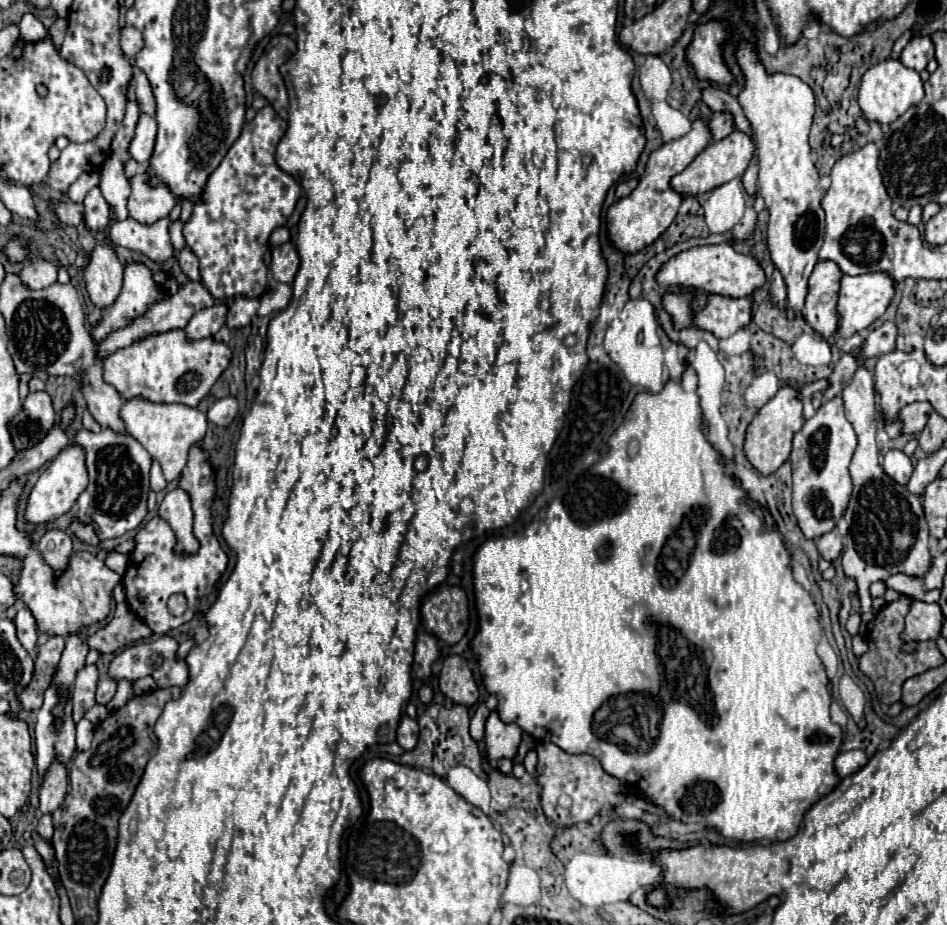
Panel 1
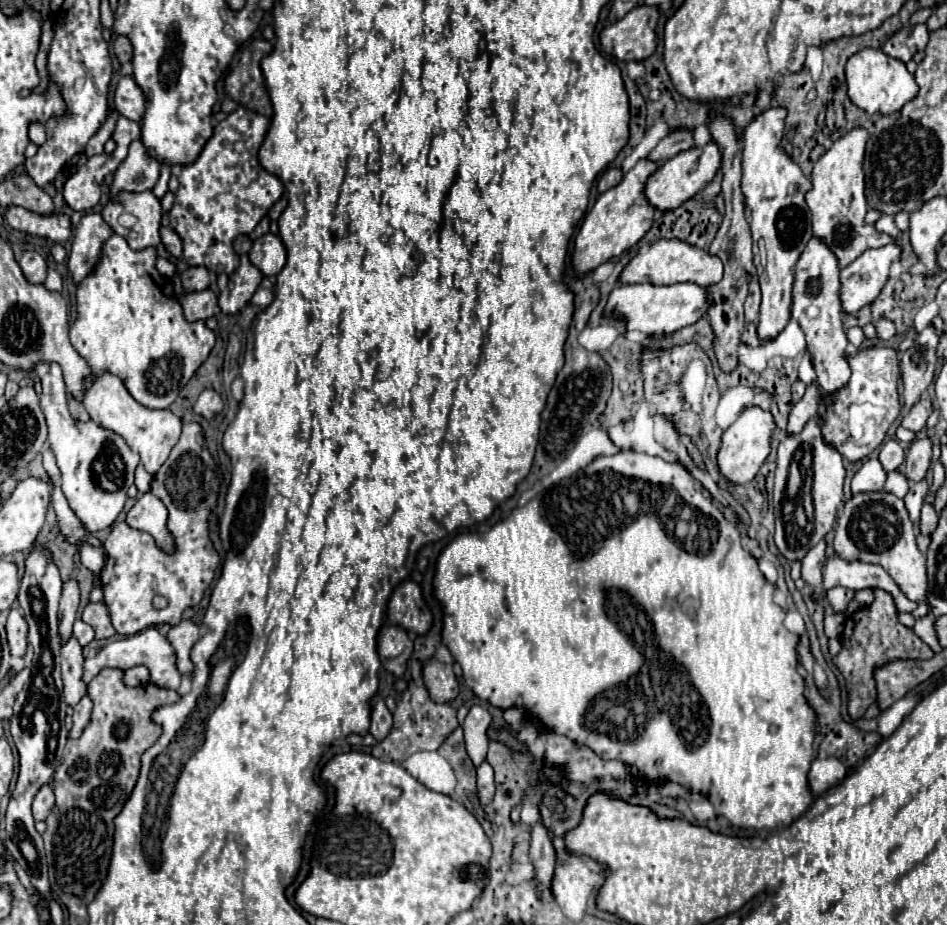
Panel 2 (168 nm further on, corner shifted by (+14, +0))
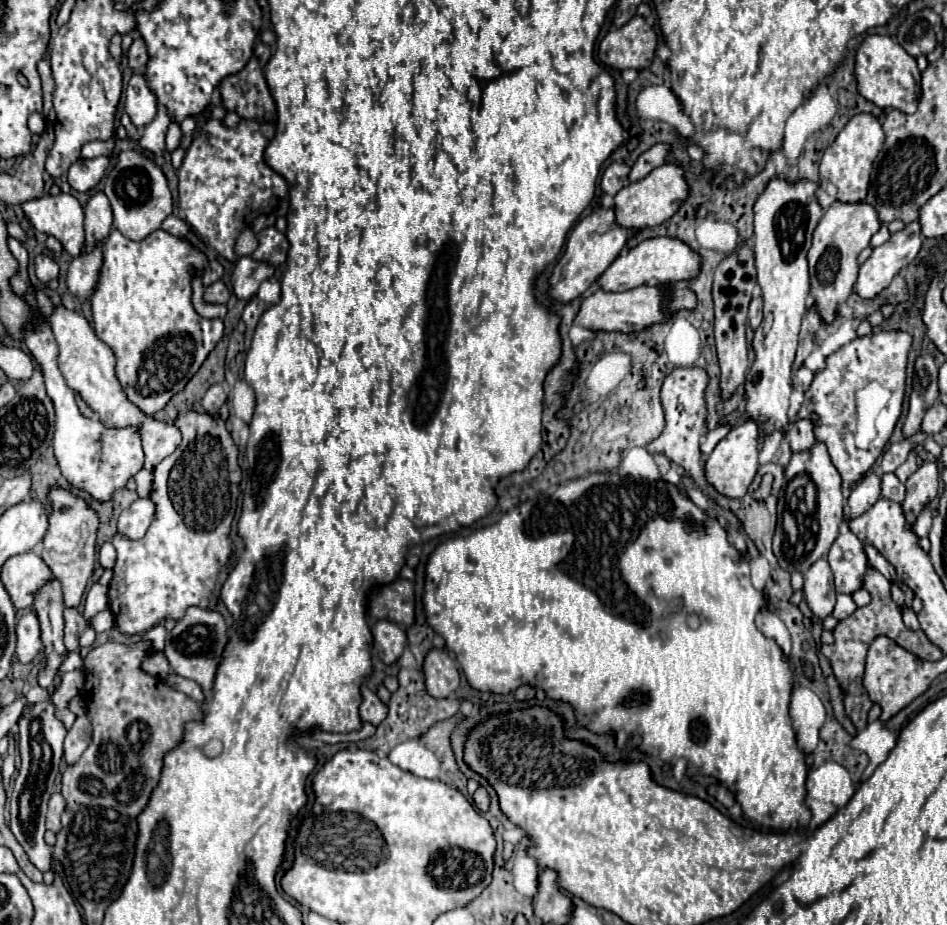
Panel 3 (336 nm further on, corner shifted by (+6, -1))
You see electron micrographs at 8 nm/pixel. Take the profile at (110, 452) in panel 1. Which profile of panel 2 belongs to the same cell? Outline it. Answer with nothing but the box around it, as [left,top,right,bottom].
[35,363,139,533]

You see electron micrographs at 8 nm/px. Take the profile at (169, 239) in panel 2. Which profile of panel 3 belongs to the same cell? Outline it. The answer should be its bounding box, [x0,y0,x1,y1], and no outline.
[161,216,189,238]

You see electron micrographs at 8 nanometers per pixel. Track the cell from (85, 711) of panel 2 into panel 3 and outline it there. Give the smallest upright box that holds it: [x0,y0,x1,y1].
[63,716,91,764]

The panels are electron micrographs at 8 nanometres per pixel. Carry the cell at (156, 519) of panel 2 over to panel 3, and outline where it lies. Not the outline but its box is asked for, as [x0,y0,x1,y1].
[117,498,153,540]

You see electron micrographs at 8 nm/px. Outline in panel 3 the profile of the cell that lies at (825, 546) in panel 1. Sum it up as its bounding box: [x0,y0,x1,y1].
[803,560,835,618]

